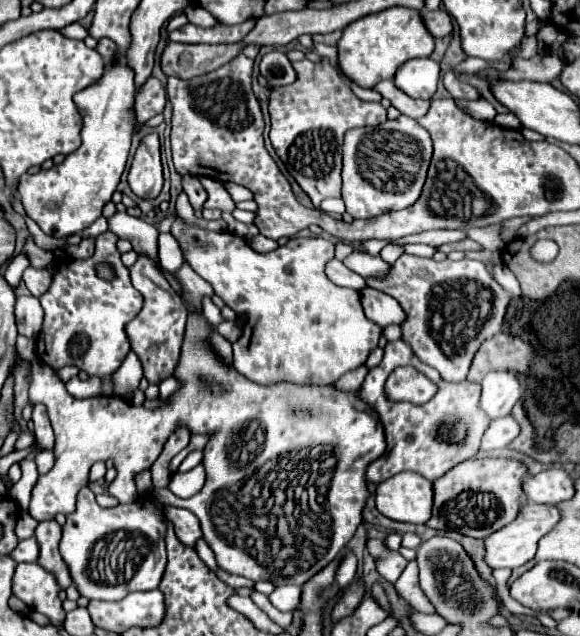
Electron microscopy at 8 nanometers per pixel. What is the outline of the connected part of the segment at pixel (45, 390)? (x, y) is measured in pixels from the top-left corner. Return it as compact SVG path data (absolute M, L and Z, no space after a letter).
M189 313L181 361L175 369L175 379L181 385L155 409L137 407L119 395L75 399L67 393L65 385L57 379L49 365L33 359L29 403L43 403L47 407L55 431L55 467L49 473L39 475L31 491L29 513L37 521L55 519L57 513L73 513L79 489L89 485L91 465L107 459L111 459L117 469L117 477L111 483L109 493L117 497L119 503L133 503L137 499L135 475L147 471L155 463L163 451L165 441L177 427L187 427L193 435L209 435L209 441L203 449L207 481L203 489L189 499L178 498L168 488L154 490L153 497L164 506L185 507L197 515L201 521L203 537L215 551L221 569L251 581L271 581L273 585L303 585L347 547L355 529L361 525L361 511L371 497L367 491L365 471L367 465L381 457L387 447L383 425L377 411L367 405L359 393L339 391L333 385L259 385L249 381L213 351L209 341L213 329L209 327L211 325L205 321L203 313Z

